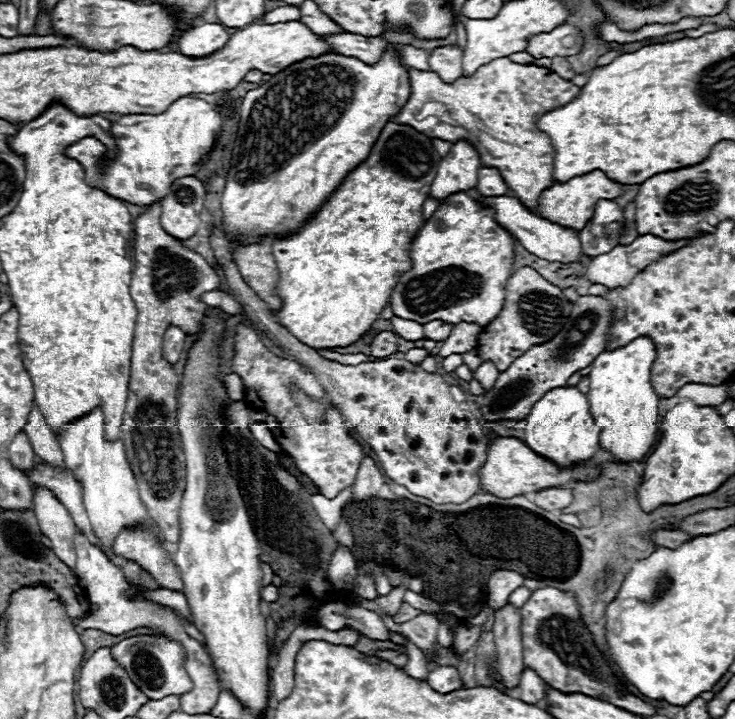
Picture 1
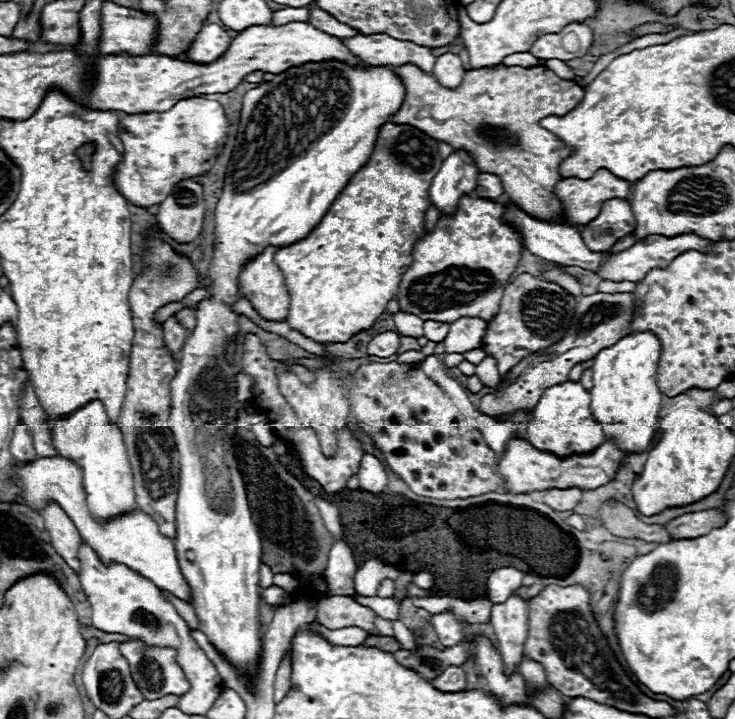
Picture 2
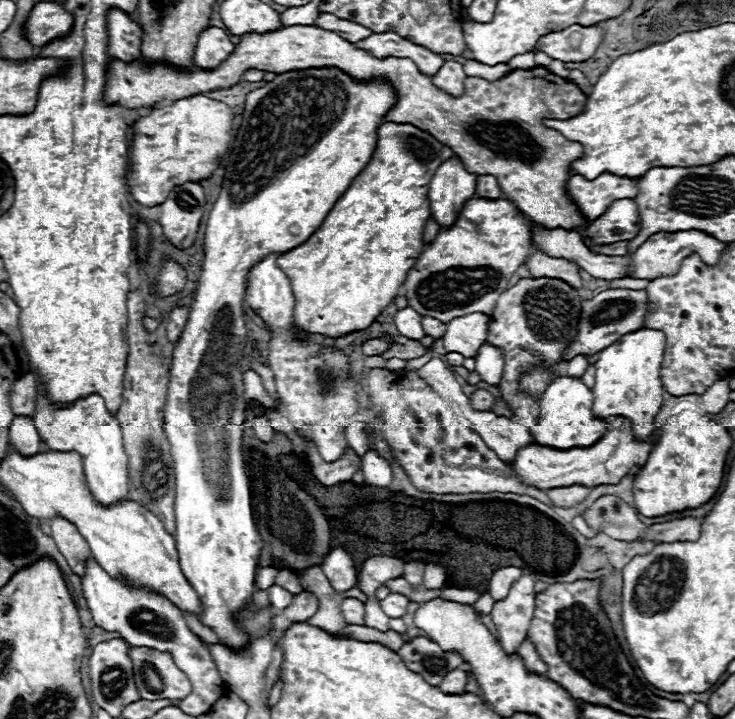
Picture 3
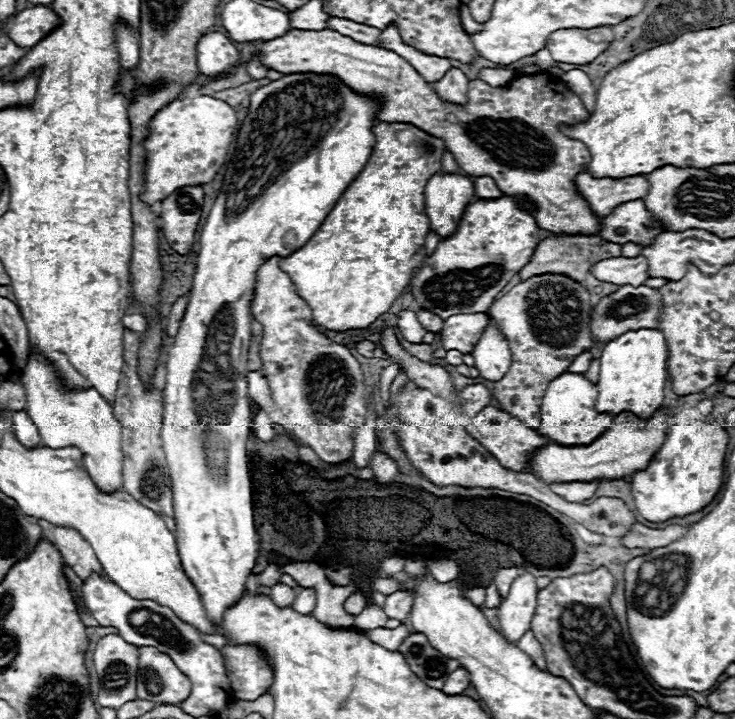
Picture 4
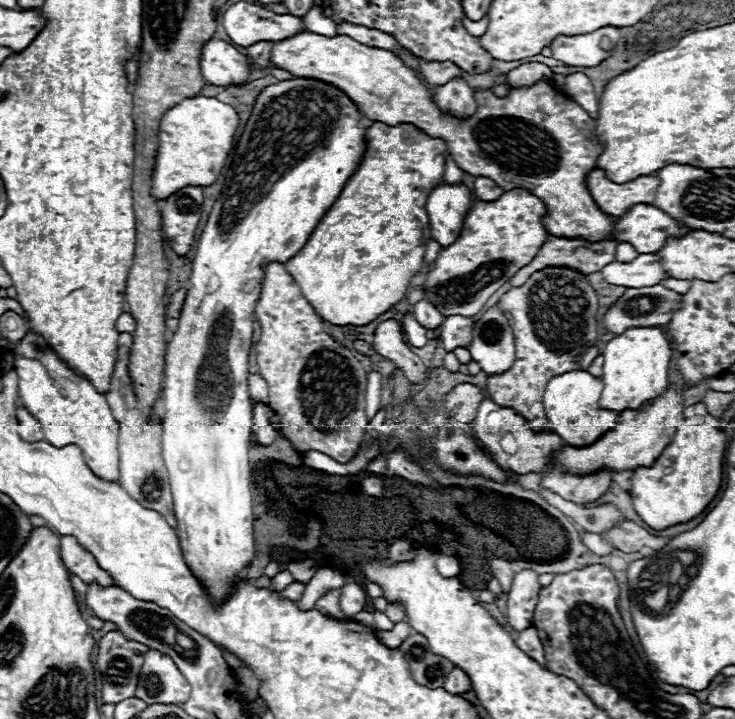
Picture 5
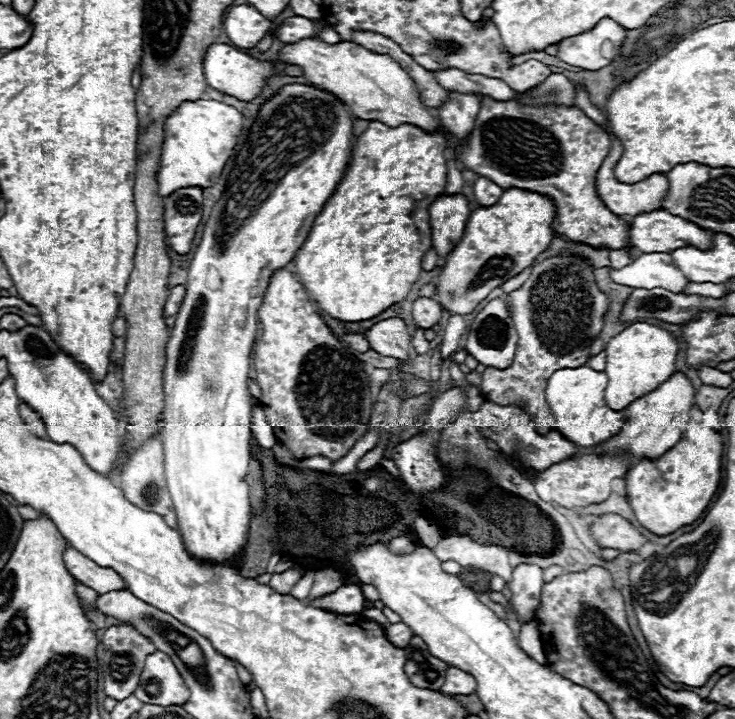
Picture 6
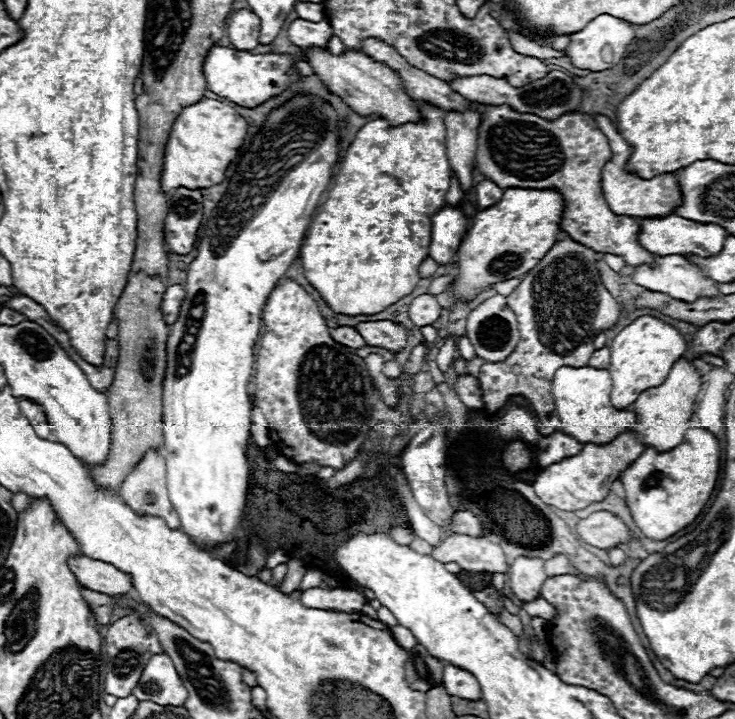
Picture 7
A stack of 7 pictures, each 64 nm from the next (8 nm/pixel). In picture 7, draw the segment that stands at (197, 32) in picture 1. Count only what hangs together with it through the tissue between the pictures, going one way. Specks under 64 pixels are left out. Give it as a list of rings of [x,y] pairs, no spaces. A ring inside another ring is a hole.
[[[212,46],[204,60],[204,76],[208,82],[208,90],[212,90],[214,94],[228,98],[240,106],[254,108],[264,100],[284,92],[290,80],[302,78],[292,70],[294,64],[296,58],[290,54],[250,54],[226,46]]]

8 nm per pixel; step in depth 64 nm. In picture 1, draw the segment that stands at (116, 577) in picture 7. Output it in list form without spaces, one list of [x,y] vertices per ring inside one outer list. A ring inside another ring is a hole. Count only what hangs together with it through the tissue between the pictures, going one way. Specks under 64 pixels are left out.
[[[38,486],[34,490],[34,512],[40,524],[40,530],[44,536],[50,538],[54,554],[66,562],[66,566],[74,568],[76,566],[76,552],[74,552],[74,522],[70,518],[70,512],[58,502],[58,498]]]

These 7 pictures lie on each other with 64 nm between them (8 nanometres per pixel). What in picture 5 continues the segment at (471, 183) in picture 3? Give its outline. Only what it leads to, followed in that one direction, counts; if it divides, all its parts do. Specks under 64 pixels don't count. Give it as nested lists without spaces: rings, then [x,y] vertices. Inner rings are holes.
[[[442,182],[430,190],[426,200],[426,212],[430,218],[432,238],[440,246],[448,246],[458,238],[464,216],[472,204],[472,192],[462,182]]]

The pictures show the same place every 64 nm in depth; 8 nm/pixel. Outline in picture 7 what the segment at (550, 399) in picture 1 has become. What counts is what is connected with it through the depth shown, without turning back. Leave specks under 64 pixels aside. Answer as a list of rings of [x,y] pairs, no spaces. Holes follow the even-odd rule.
[[[592,366],[582,368],[558,368],[552,380],[552,398],[560,422],[560,430],[582,444],[604,444],[614,440],[620,432],[636,424],[636,416],[628,410],[616,410],[610,404],[612,378],[608,370],[596,370]]]

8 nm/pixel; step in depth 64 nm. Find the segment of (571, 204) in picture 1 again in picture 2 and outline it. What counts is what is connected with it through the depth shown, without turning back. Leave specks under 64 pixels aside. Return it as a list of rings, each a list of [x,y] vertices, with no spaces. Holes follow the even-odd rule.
[[[598,170],[592,178],[566,178],[554,186],[556,198],[564,208],[568,226],[584,226],[600,214],[600,208],[610,198],[626,198],[630,182],[616,178],[608,170]]]

